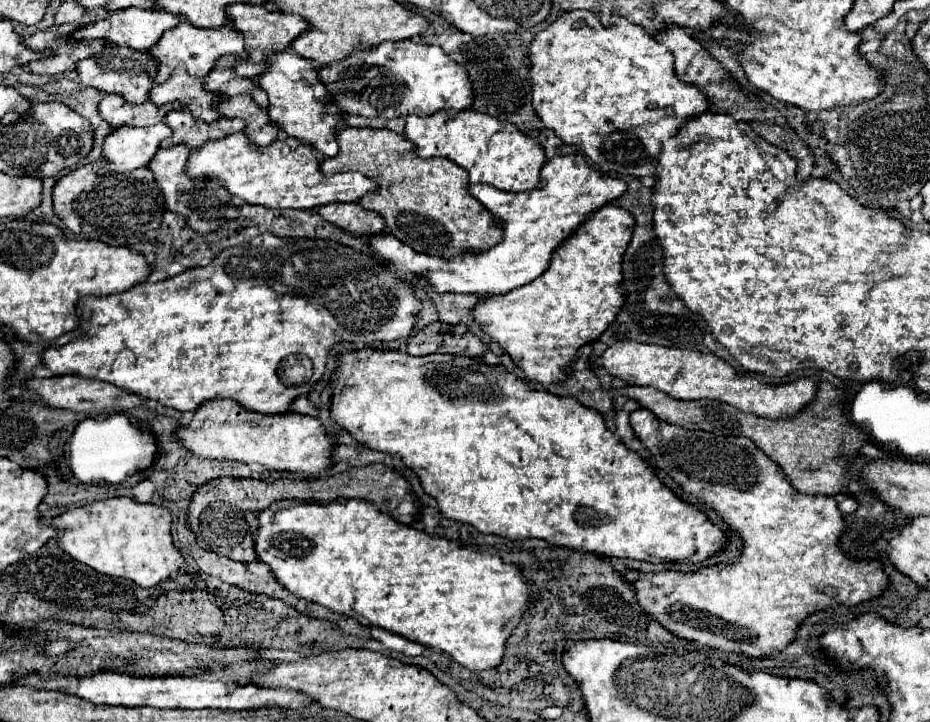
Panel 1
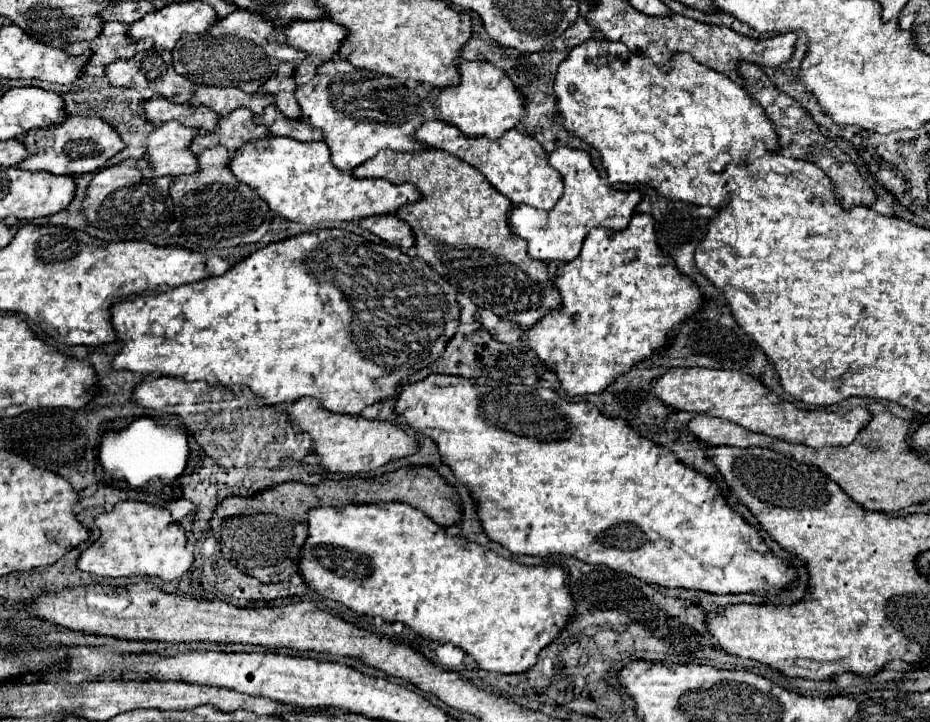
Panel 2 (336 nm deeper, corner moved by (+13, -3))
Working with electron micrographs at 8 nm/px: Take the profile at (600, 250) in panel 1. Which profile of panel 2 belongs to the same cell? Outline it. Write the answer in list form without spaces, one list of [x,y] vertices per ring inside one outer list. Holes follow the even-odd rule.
[[[634,214],[630,226],[622,232],[610,232],[606,228],[590,230],[580,256],[558,268],[556,286],[562,294],[562,310],[548,312],[538,324],[528,328],[524,344],[528,344],[538,358],[558,374],[562,388],[570,396],[604,392],[620,374],[626,374],[636,362],[642,362],[660,350],[660,346],[676,332],[676,326],[704,306],[700,288],[692,278],[684,278],[684,274],[672,266],[672,258],[664,256],[660,250],[650,214]]]

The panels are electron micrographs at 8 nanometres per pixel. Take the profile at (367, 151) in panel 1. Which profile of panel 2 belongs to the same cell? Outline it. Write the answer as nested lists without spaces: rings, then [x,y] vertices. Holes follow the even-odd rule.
[[[380,150],[374,158],[352,170],[358,178],[384,178],[392,184],[410,182],[422,192],[422,200],[408,204],[406,214],[400,218],[406,220],[416,236],[416,252],[428,262],[442,278],[446,278],[460,294],[468,296],[480,308],[492,310],[500,318],[514,320],[516,324],[530,328],[542,318],[542,314],[560,310],[560,292],[556,286],[550,286],[548,264],[528,256],[526,242],[510,230],[508,214],[512,202],[508,202],[500,192],[496,192],[488,180],[470,164],[464,164],[460,158],[444,150],[422,150],[422,152],[394,152]]]

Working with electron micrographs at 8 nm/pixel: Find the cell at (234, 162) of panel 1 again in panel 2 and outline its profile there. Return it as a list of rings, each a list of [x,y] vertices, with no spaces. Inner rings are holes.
[[[278,136],[248,142],[232,156],[230,170],[240,182],[254,188],[274,214],[308,226],[326,220],[360,222],[360,218],[368,216],[396,214],[398,208],[418,202],[422,196],[408,182],[392,184],[388,180],[362,180],[352,176],[352,172],[338,170],[330,160],[326,142],[298,142]]]

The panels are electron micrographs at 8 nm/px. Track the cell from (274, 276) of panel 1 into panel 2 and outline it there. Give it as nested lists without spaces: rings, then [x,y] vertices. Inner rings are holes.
[[[334,228],[334,230],[318,230],[314,234],[298,234],[288,240],[268,244],[266,248],[256,250],[252,256],[240,260],[234,268],[230,268],[222,276],[212,276],[212,278],[179,287],[162,286],[153,290],[149,289],[137,293],[137,296],[132,294],[124,299],[124,302],[114,304],[112,324],[122,344],[118,356],[112,362],[116,370],[132,370],[138,374],[158,372],[158,374],[182,378],[188,382],[208,380],[210,384],[222,384],[222,386],[232,386],[232,384],[250,386],[250,390],[266,398],[268,404],[290,406],[290,402],[310,396],[310,398],[320,400],[320,404],[324,404],[324,408],[328,408],[330,412],[360,414],[366,406],[372,406],[374,402],[394,398],[398,386],[406,382],[406,378],[416,368],[424,368],[426,364],[432,364],[436,362],[436,358],[440,358],[446,342],[452,340],[452,334],[456,334],[456,326],[460,326],[460,304],[458,304],[458,292],[440,274],[436,274],[428,264],[424,264],[422,258],[410,258],[396,246],[376,244],[354,232]]]

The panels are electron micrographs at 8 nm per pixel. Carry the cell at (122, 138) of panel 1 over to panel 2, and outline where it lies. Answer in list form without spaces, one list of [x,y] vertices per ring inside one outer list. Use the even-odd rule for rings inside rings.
[[[176,120],[162,124],[148,136],[148,156],[152,174],[156,176],[182,176],[198,170],[196,154],[190,152],[190,144],[200,130],[188,128]]]

